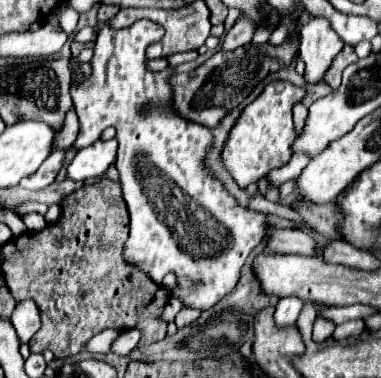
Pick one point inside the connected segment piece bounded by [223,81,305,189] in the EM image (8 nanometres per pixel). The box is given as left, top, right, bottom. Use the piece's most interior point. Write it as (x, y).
(262, 140)

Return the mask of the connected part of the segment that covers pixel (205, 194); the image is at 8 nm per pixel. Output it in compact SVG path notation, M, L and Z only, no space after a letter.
M145 19L133 23L129 29L119 31L111 31L107 25L101 27L95 41L95 55L89 61L91 75L85 79L85 83L71 87L73 105L79 117L79 135L75 143L71 147L53 151L49 159L19 185L25 189L43 189L51 185L63 167L67 151L85 149L95 143L107 127L115 127L119 141L119 183L131 219L129 239L123 247L123 261L143 271L155 283L161 283L167 273L175 273L179 285L177 297L183 301L185 307L203 311L217 305L225 295L235 289L245 259L265 235L267 219L263 213L249 213L247 209L243 209L215 177L215 173L207 167L205 157L213 147L213 133L211 129L197 125L171 109L173 87L169 79L175 75L175 71L171 67L165 67L163 71L151 71L147 67L145 51L151 43L161 39L161 31L161 25Z

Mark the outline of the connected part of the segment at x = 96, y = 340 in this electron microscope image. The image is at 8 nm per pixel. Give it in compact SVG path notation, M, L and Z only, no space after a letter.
M105 329L101 333L97 333L95 337L91 337L85 345L85 351L87 353L109 353L109 347L113 343L113 339L119 335L121 331L115 331L115 329Z

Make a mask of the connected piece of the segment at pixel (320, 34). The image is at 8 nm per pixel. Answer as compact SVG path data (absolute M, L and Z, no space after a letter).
M311 15L311 19L301 27L301 43L299 43L299 57L307 65L305 81L319 83L341 47L343 41L331 29L329 19Z

